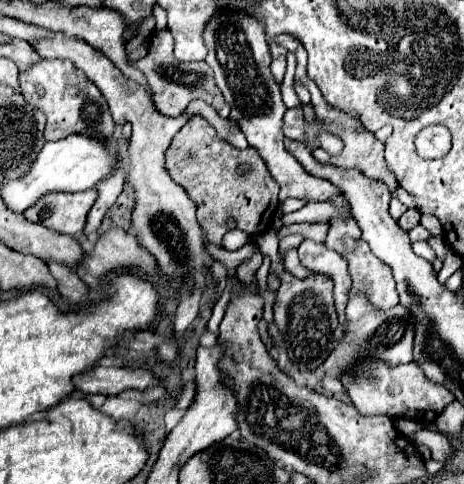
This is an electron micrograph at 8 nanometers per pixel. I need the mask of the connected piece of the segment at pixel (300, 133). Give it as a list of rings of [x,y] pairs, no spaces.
[[[291,108],[285,112],[285,126],[283,132],[287,138],[293,140],[301,140],[303,144],[307,144],[307,136],[305,136],[305,118],[303,118],[303,110],[301,108]]]

